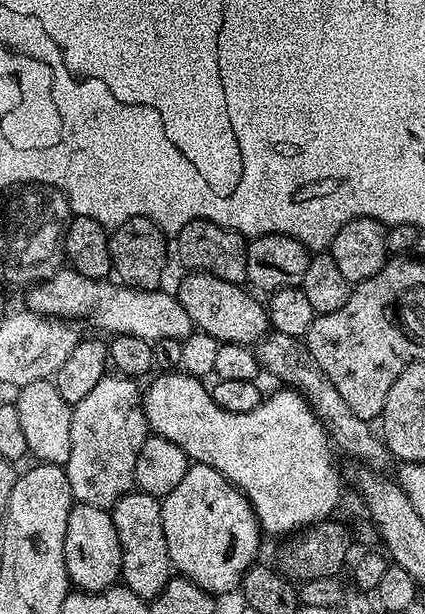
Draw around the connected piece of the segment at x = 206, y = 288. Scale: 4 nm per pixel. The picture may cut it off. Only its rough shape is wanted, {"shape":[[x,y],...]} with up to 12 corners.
{"shape":[[187,272],[176,299],[220,343],[269,334],[265,304],[241,284]]}

